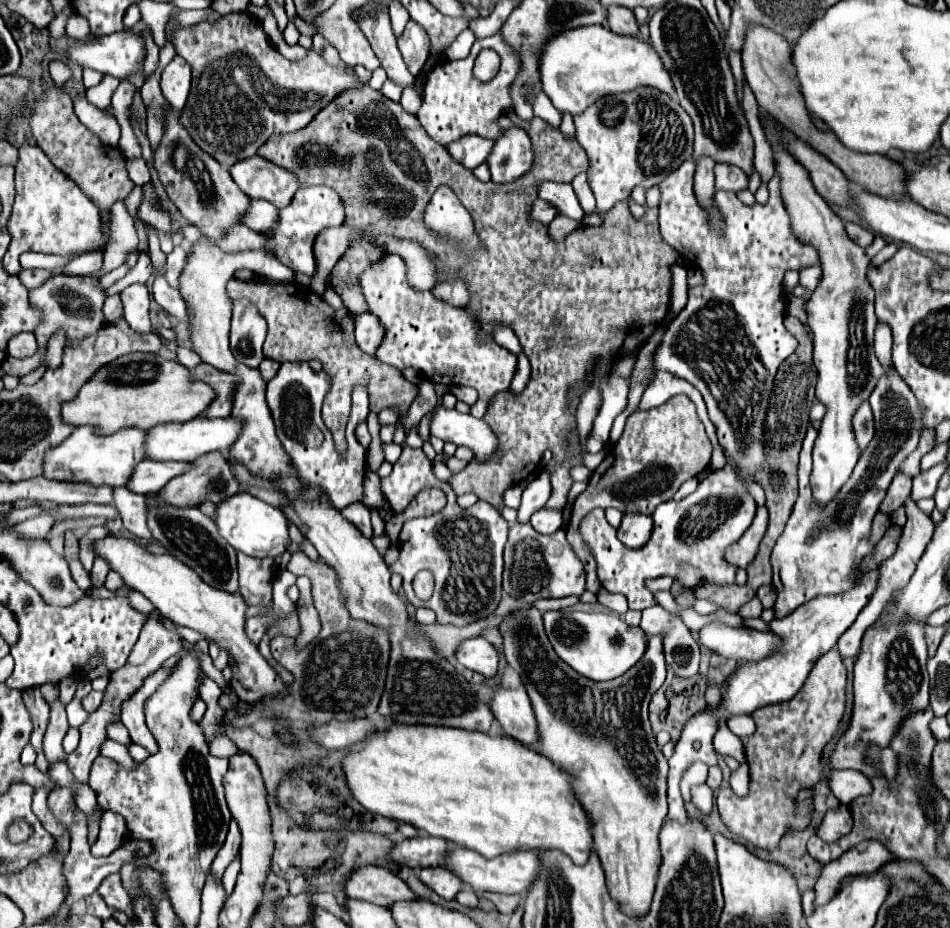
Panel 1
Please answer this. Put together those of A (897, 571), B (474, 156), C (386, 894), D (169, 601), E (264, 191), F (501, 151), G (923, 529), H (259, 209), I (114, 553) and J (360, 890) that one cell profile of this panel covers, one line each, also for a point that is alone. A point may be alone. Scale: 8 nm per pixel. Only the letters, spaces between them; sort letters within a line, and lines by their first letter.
A G
B
C J
D I
E
F
H

